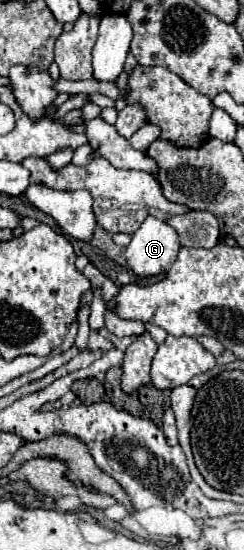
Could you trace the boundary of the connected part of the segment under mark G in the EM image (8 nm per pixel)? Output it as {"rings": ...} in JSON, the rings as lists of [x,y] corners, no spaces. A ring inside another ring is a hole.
{"rings":[[[147,217],[133,233],[125,259],[135,275],[153,277],[171,269],[179,247],[179,235],[167,221]]]}

